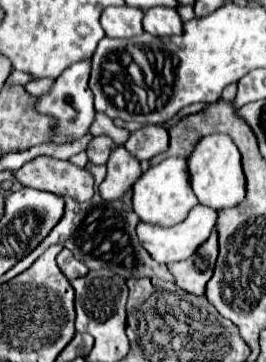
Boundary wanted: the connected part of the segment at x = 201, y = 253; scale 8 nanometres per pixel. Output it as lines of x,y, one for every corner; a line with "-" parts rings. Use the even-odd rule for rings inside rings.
214,227
208,241
204,241
192,257
178,263
170,263
168,269
176,277
178,287
194,295
204,295
204,287
212,277
216,257
218,257
218,233

